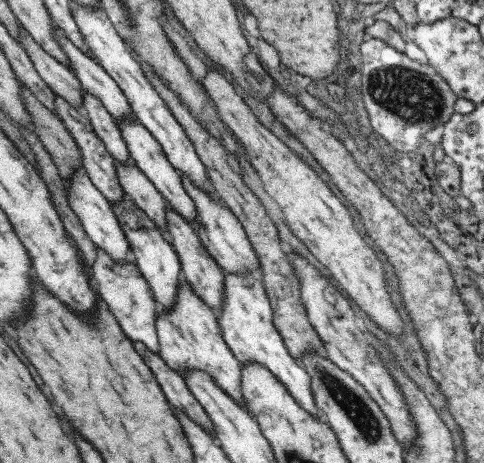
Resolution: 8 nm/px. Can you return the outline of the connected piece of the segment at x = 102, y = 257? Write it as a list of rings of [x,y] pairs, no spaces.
[[[98,248],[96,259],[91,265],[91,277],[96,291],[100,292],[107,308],[116,318],[122,331],[133,341],[142,342],[150,351],[159,353],[159,341],[155,328],[155,321],[159,306],[156,303],[147,279],[140,273],[137,264],[132,259],[121,264],[106,250]]]

